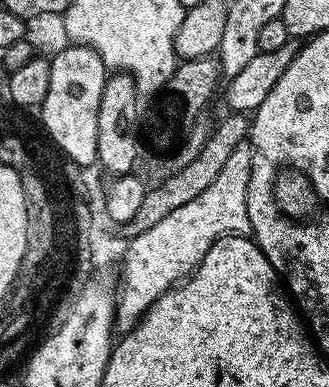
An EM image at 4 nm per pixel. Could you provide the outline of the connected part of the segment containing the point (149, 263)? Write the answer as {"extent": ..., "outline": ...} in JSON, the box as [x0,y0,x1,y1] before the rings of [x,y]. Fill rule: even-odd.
{"extent":[113,140,252,330],"outline":[[[245,140],[236,146],[232,155],[228,155],[228,163],[224,163],[207,189],[194,194],[194,198],[184,203],[184,207],[176,207],[176,211],[164,215],[156,226],[129,241],[125,256],[120,261],[122,294],[117,294],[113,311],[119,330],[133,329],[157,297],[191,276],[218,238],[227,235],[251,236],[246,202],[251,175],[252,147],[249,140]]]}

